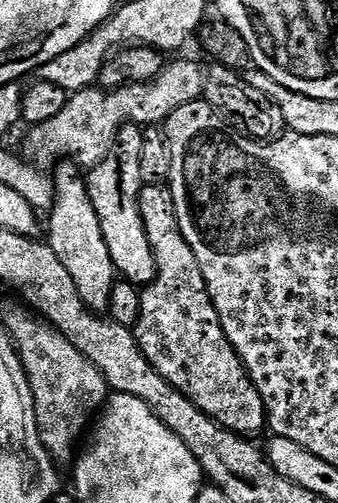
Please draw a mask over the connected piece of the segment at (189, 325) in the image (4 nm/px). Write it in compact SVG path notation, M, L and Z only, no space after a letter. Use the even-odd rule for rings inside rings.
M145 185L140 191L140 210L142 223L146 227L146 239L150 239L156 264L156 277L141 292L144 294L140 297L140 318L134 324L140 352L158 371L158 375L162 375L162 379L166 379L178 392L186 395L203 413L213 417L222 428L241 435L253 435L260 428L263 430L266 414L262 395L258 395L258 387L254 387L244 364L234 351L202 279L198 259L178 227L171 188L168 185Z

